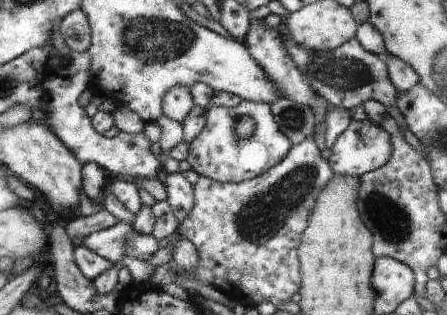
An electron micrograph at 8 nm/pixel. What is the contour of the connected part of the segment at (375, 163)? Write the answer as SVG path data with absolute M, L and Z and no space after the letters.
M352 118L348 127L334 142L328 161L335 175L359 178L386 164L390 158L391 150L390 135L381 126L370 120L358 121Z

